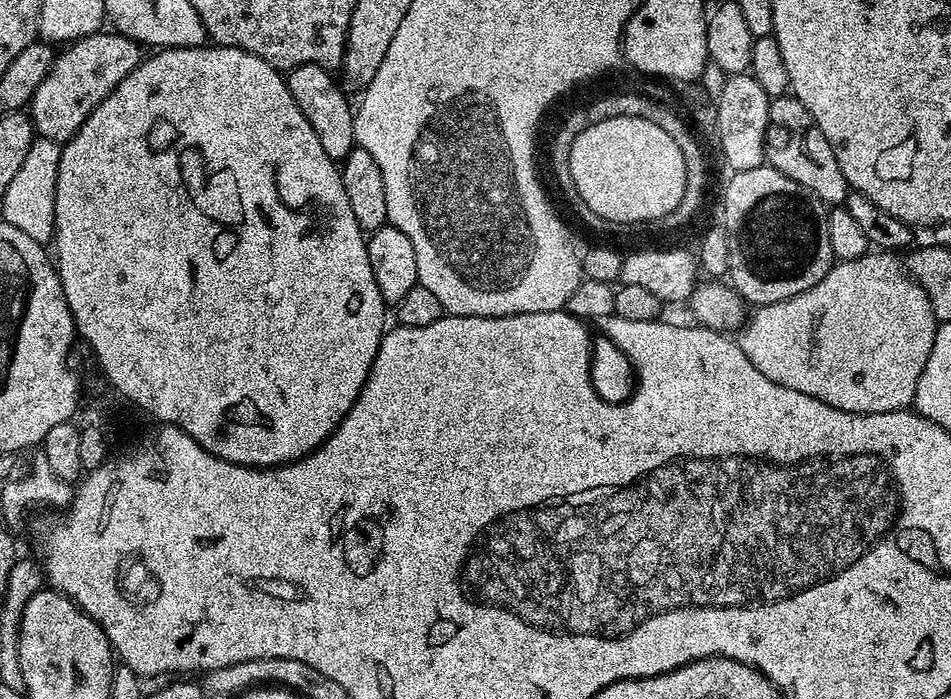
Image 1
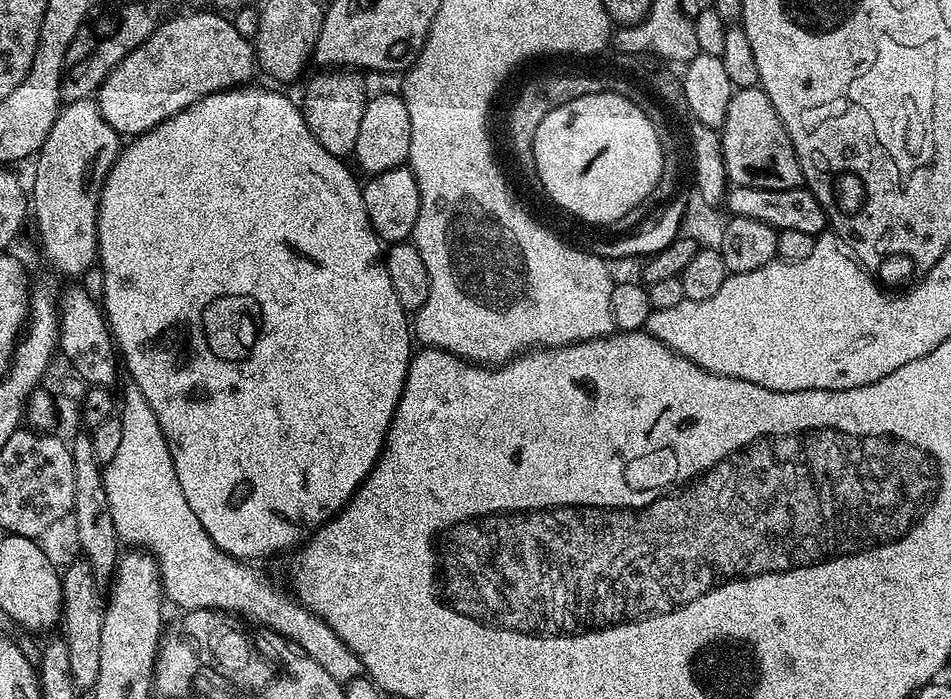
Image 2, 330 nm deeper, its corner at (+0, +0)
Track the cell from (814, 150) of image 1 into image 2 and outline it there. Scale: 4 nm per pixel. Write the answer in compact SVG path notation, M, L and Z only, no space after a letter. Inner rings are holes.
M737 88L726 110L723 128L719 129L724 165L728 179L742 188L765 188L766 190L790 190L804 184L802 166L798 154L786 134L782 118L774 110L763 88Z

